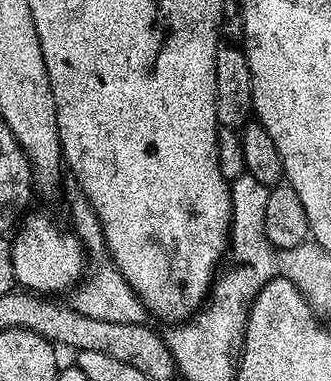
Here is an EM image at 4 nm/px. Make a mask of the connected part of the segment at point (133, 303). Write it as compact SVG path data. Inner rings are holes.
M74 183L68 185L67 209L71 212L72 225L70 228L73 230L73 235L79 240L79 244L82 245L85 254L85 268L74 286L75 294L69 298L71 308L76 309L81 315L89 315L89 319L105 319L113 323L138 318L138 313L141 313L139 299L135 292L127 286L127 280L120 275L111 259L111 253L107 250L105 243L102 223L97 219L83 190Z

